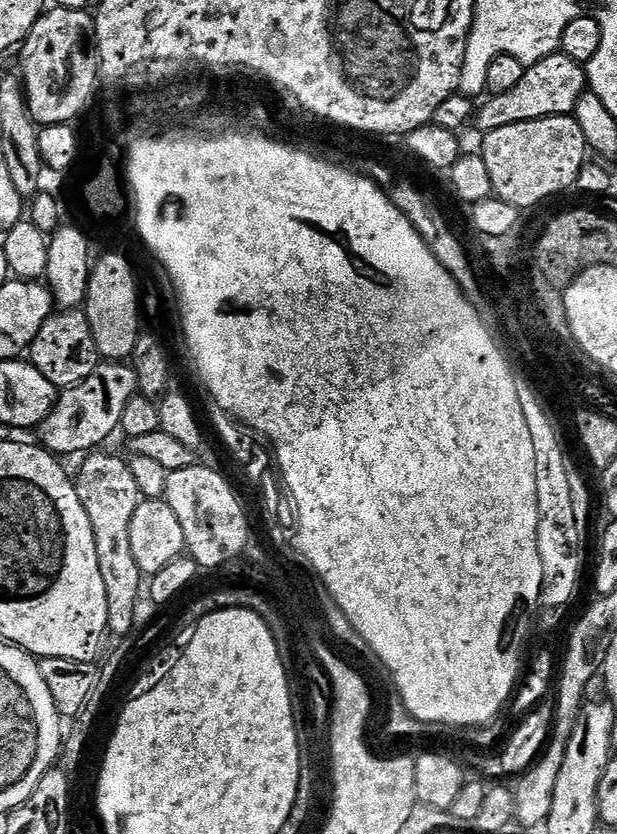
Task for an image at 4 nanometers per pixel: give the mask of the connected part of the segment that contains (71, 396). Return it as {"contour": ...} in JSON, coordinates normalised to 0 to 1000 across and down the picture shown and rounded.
{"contour":[[[164,434],[157,436],[156,442],[138,456],[102,466],[96,471],[88,492],[81,492],[81,496],[62,514],[63,531],[97,549],[117,547],[122,542],[143,544],[164,535],[173,534],[169,531],[182,522],[190,522],[198,506],[198,495],[204,493],[204,482],[211,482],[211,477],[217,474],[222,474],[222,460],[220,446],[214,439],[201,434]]]}

